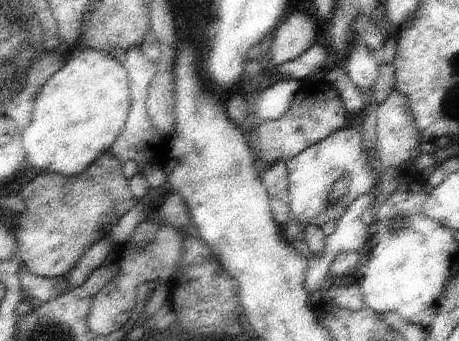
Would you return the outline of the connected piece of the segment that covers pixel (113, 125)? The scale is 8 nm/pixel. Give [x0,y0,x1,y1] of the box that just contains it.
[22,49,130,177]

